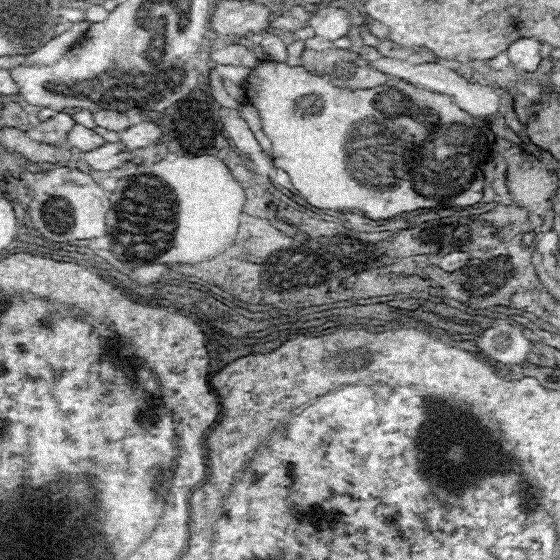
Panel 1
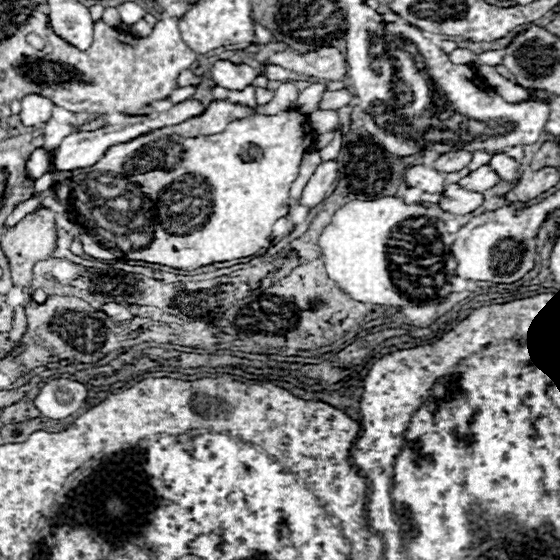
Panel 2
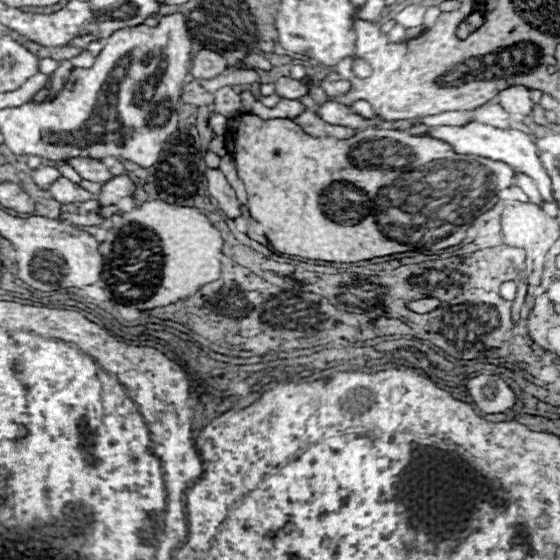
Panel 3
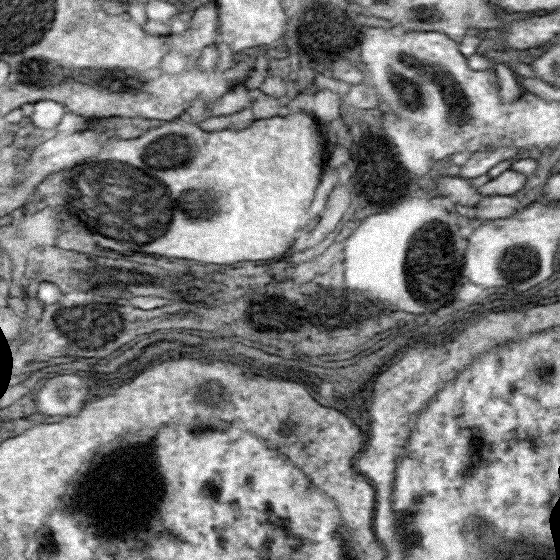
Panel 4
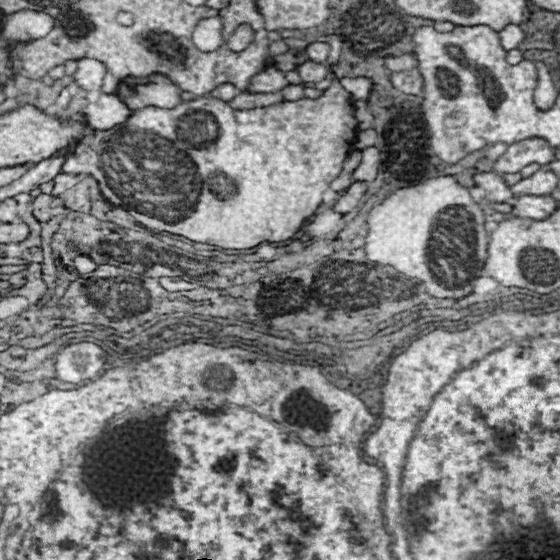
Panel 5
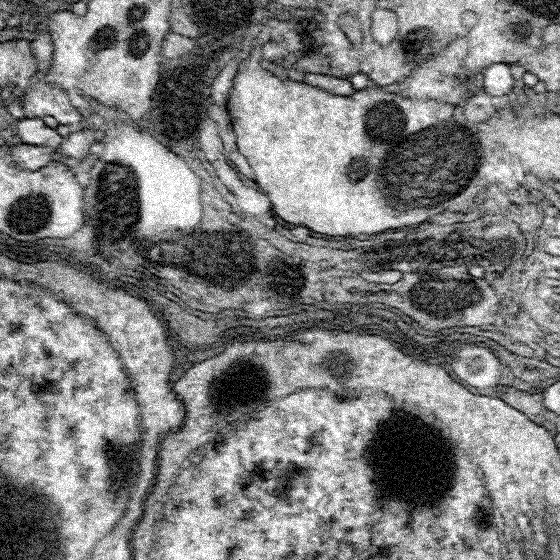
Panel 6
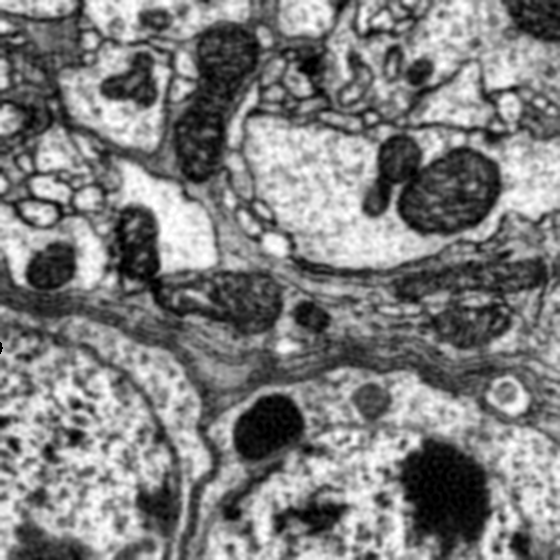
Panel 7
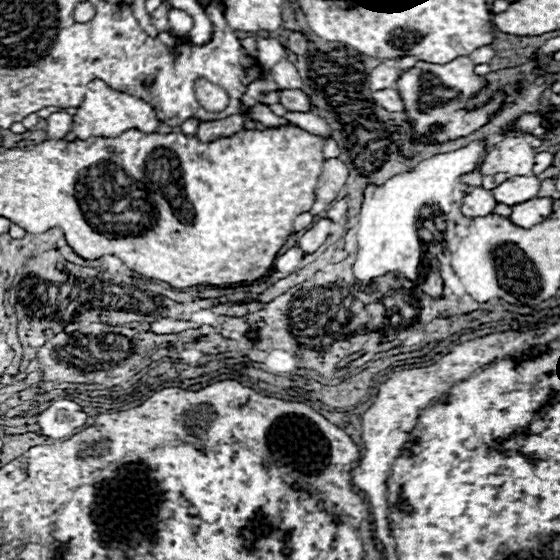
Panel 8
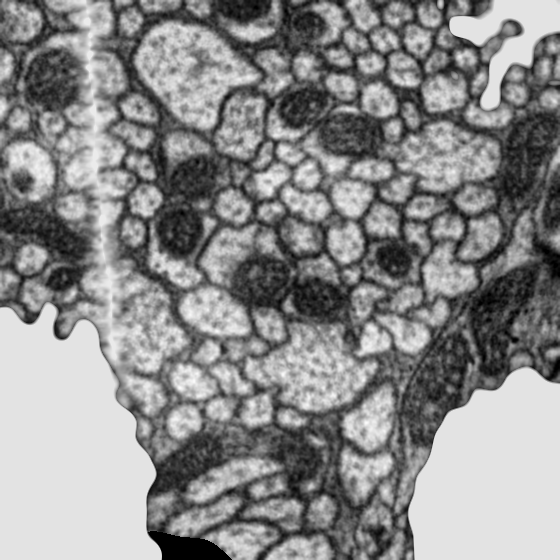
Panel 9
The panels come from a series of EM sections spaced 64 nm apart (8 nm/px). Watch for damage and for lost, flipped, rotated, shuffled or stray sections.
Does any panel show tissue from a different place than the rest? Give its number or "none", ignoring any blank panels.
9

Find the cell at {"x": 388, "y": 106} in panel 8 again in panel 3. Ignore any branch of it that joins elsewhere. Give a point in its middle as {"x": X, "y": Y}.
{"x": 192, "y": 94}

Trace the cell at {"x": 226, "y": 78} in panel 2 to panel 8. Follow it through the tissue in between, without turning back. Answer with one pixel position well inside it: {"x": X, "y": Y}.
{"x": 298, "y": 100}

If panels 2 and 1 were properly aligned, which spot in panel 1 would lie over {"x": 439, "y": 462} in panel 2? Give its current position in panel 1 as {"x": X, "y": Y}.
{"x": 131, "y": 419}

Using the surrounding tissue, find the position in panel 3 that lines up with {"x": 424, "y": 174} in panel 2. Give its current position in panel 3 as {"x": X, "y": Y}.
{"x": 122, "y": 184}

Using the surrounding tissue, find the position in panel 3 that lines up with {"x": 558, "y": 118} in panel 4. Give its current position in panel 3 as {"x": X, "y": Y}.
{"x": 10, "y": 121}

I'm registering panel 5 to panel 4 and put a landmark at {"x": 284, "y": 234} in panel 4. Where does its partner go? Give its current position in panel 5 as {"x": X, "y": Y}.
{"x": 306, "y": 211}

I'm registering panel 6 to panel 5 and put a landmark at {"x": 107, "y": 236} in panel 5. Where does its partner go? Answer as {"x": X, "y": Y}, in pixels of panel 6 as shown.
{"x": 460, "y": 237}

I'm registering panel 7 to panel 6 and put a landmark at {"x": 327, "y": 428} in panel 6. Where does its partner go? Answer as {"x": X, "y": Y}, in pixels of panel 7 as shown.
{"x": 359, "y": 464}

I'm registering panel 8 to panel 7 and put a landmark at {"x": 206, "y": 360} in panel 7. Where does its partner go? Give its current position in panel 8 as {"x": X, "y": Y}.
{"x": 359, "y": 381}

